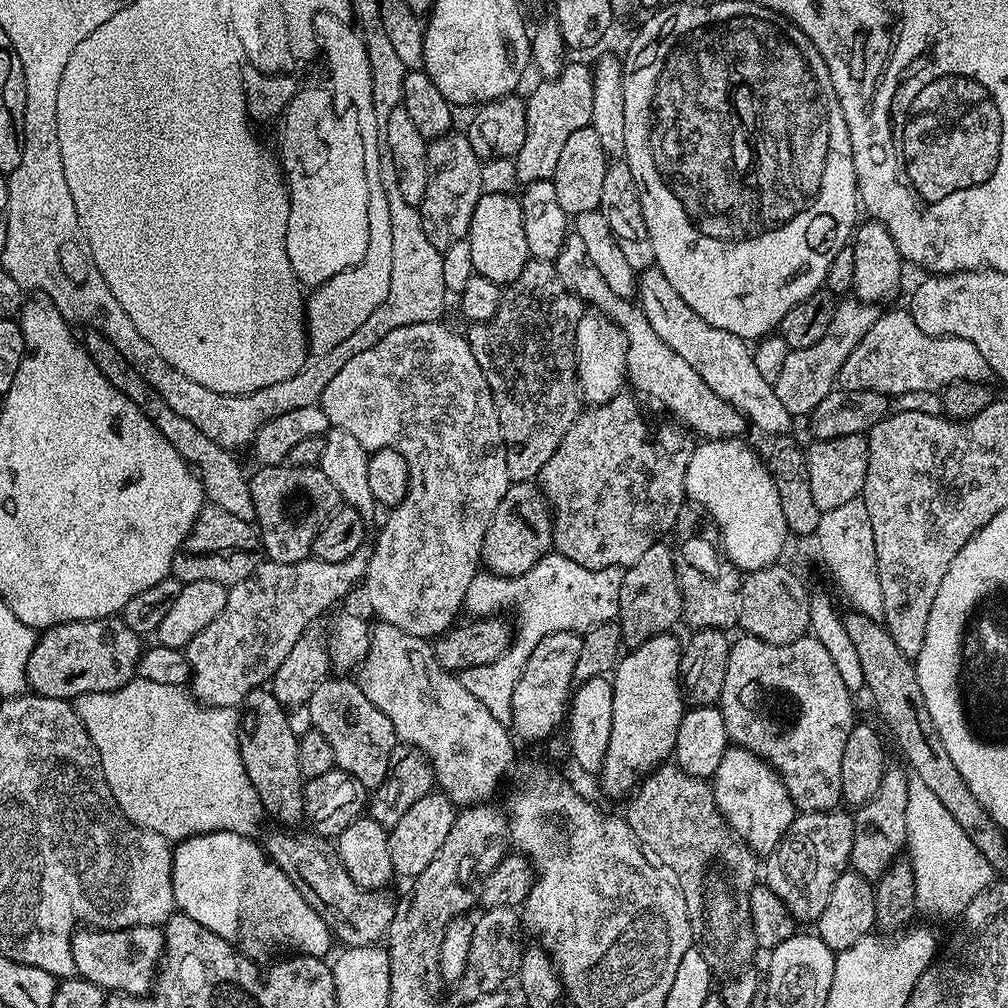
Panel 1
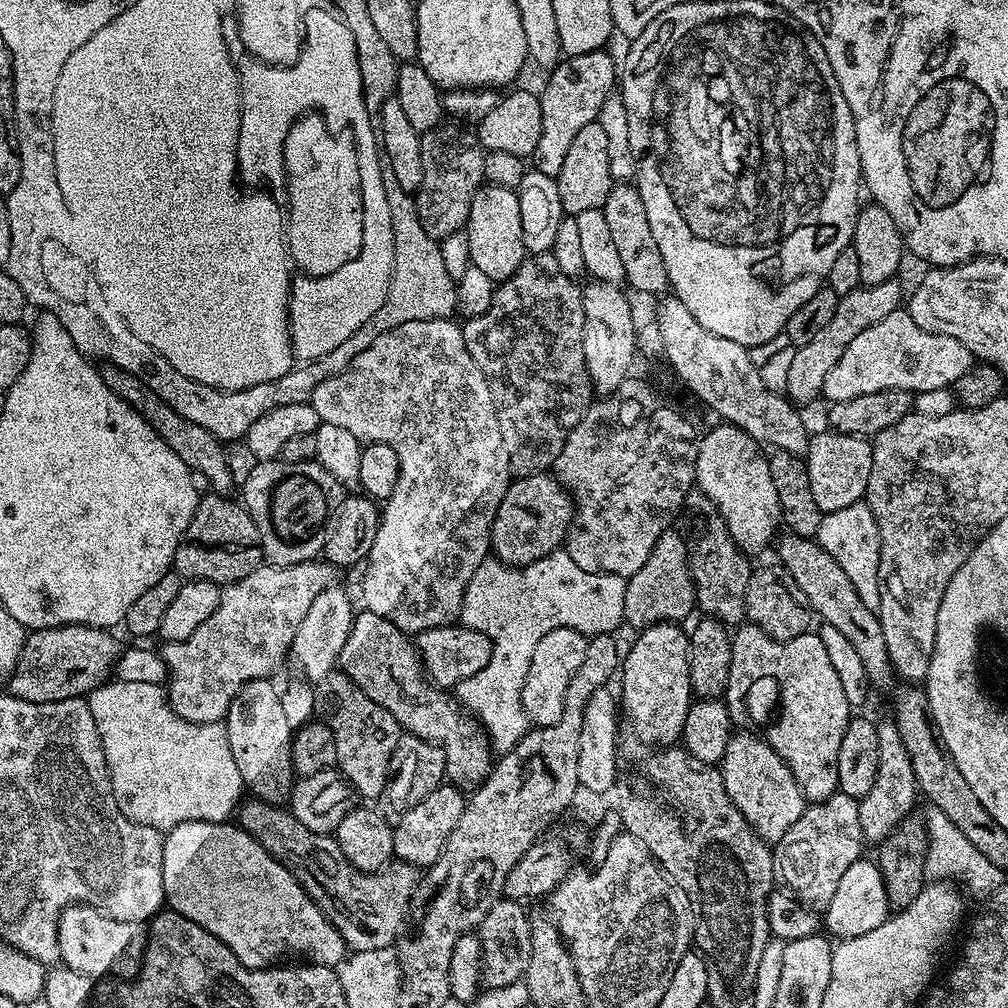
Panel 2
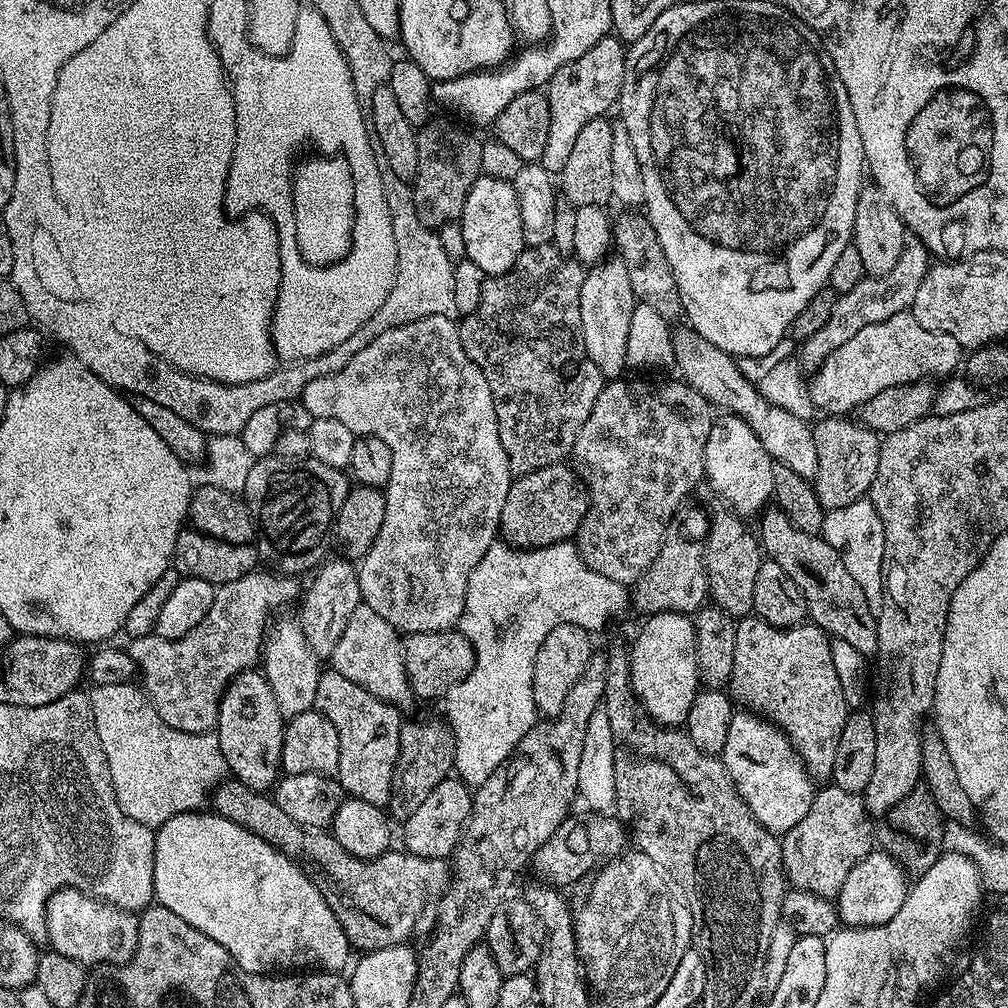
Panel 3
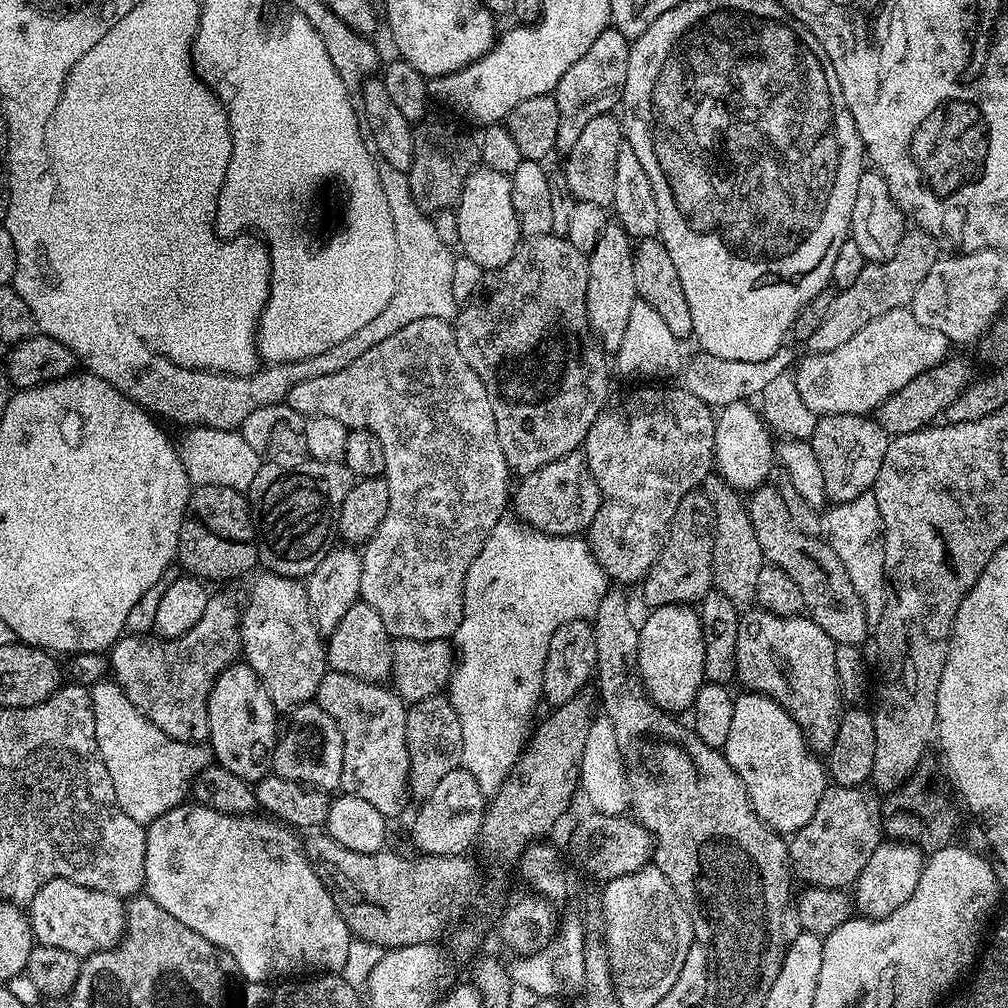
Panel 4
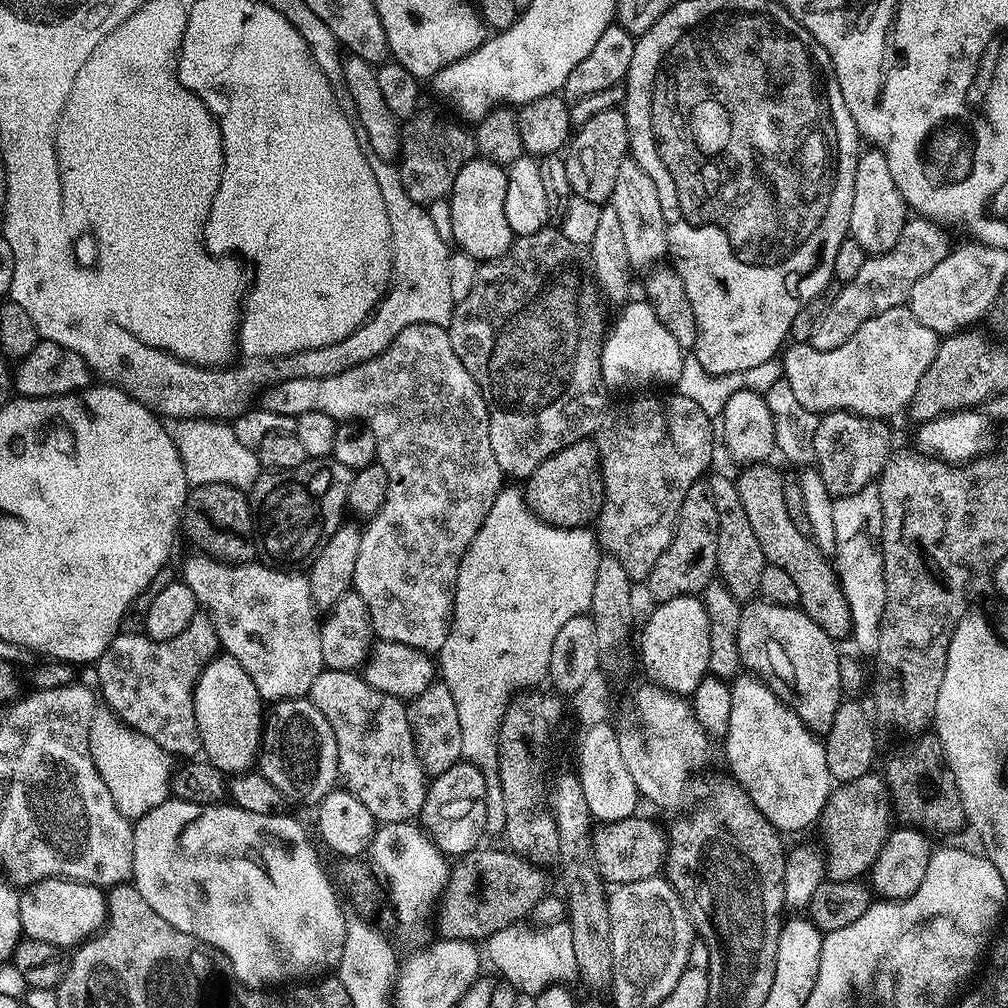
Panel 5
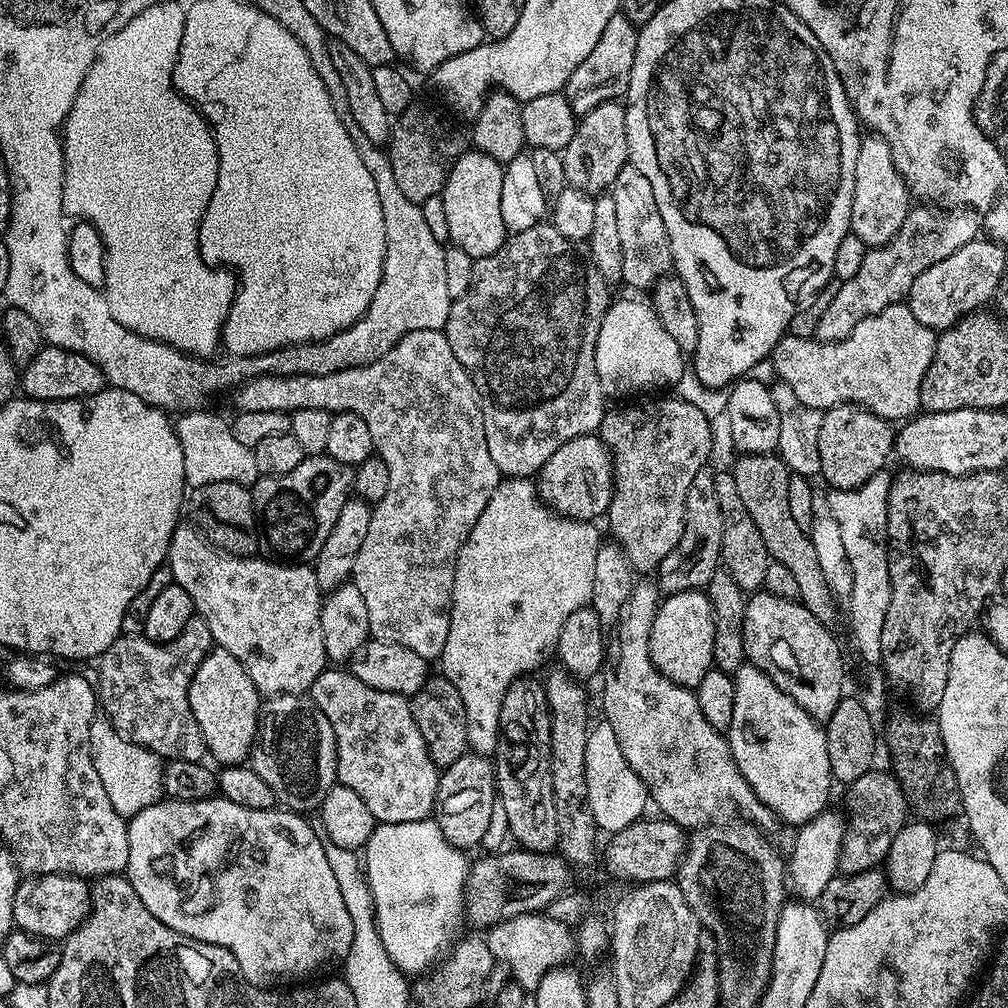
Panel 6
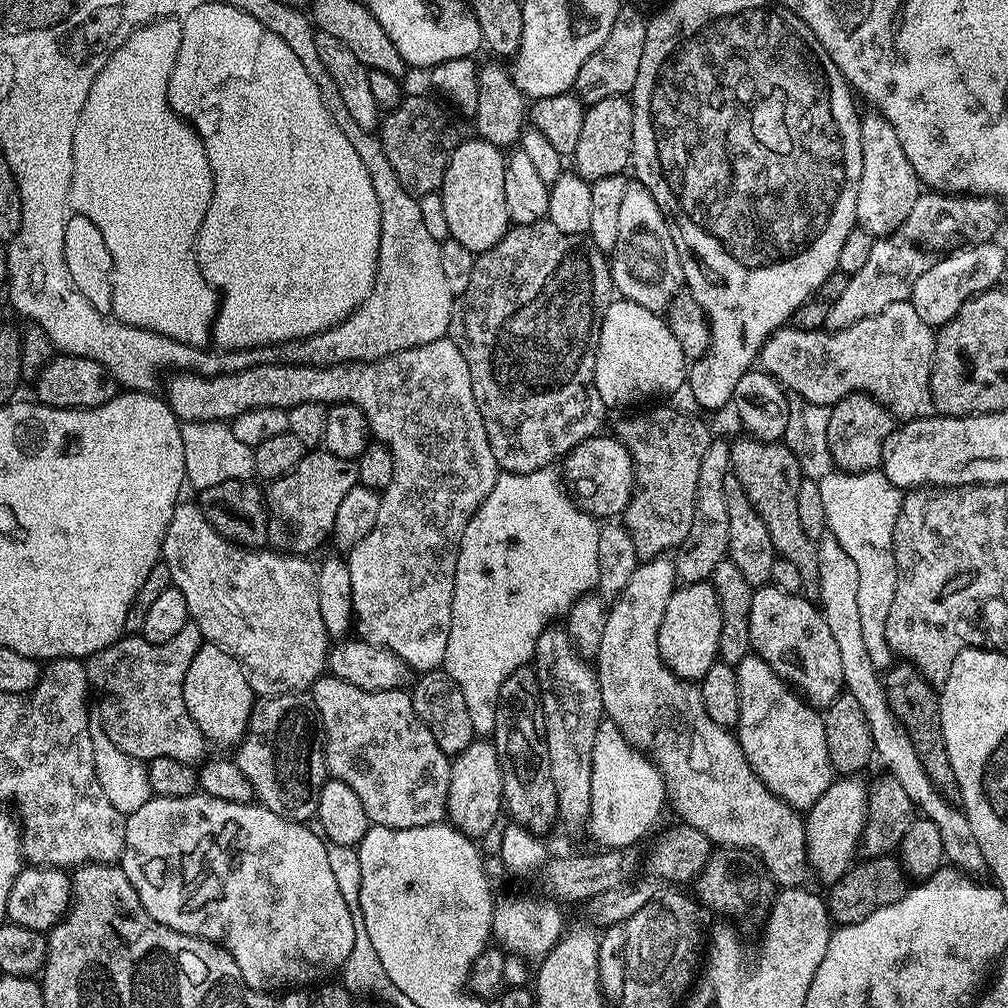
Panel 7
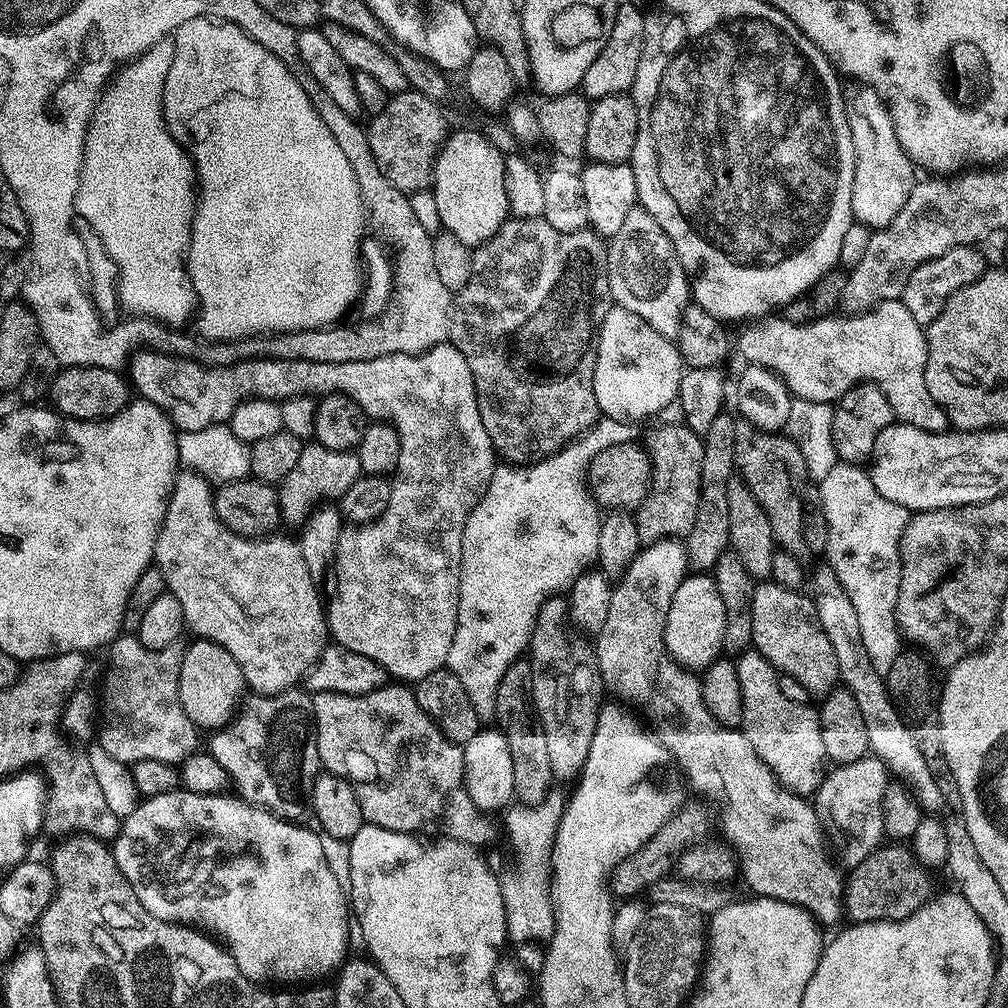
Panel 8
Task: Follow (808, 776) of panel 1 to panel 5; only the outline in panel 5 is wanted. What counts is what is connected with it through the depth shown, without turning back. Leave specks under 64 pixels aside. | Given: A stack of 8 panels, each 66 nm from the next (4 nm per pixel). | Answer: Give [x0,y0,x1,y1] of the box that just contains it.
[738,598,842,734]

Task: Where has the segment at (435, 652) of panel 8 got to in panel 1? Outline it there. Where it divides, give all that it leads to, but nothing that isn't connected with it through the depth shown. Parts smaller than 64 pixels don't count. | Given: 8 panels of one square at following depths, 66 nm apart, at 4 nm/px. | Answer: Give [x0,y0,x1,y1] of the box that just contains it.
[318,322,509,638]

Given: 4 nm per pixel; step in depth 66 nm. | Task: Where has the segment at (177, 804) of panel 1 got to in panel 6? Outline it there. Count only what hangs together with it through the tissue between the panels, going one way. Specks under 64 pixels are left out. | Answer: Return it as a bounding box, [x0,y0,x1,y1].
[90,714,164,818]

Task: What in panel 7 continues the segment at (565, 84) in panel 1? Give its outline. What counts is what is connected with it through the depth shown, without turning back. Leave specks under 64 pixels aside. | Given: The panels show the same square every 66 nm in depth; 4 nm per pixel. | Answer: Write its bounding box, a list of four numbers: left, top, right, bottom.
[574,2,648,106]

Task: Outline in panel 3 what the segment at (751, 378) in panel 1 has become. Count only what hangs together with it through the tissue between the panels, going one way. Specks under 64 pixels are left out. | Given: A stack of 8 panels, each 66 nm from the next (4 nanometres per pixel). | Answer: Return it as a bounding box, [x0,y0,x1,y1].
[672,326,818,481]

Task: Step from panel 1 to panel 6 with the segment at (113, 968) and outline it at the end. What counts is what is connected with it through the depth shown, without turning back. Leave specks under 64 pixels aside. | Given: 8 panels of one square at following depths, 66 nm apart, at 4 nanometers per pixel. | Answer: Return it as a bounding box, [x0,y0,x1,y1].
[13,872,92,942]

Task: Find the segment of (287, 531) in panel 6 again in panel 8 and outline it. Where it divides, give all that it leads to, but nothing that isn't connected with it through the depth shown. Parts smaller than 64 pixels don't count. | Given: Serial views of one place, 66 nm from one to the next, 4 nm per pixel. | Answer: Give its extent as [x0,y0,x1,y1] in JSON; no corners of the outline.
[278,443,361,525]

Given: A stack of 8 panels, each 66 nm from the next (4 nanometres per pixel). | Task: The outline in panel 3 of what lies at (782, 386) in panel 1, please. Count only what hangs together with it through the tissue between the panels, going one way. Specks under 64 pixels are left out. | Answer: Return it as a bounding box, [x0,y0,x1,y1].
[798,242,929,374]

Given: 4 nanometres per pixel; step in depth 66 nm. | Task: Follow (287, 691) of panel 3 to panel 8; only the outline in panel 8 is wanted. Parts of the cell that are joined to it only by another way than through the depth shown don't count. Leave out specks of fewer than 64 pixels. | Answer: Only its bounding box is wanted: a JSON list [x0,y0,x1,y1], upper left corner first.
[154,470,330,696]

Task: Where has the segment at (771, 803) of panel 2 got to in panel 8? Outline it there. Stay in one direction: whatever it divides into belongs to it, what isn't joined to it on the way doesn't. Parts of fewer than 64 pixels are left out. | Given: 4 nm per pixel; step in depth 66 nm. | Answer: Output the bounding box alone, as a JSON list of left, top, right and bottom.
[735,650,826,797]

